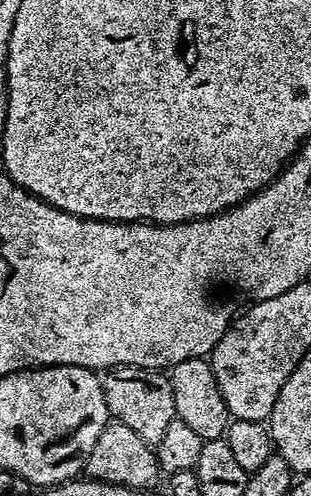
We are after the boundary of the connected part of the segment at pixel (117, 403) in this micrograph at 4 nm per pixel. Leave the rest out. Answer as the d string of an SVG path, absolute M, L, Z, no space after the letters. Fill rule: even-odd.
M122 365L102 377L102 390L111 418L124 423L124 427L132 427L152 447L158 446L168 423L176 419L176 399L172 399L172 383L165 372Z

